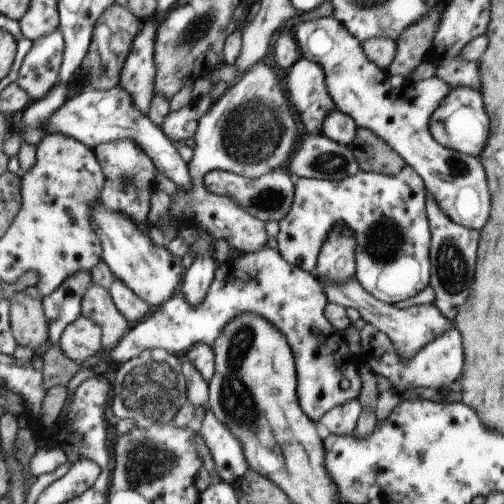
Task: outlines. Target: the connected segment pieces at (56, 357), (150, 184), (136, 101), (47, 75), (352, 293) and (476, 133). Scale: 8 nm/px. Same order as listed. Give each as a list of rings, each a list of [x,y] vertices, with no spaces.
[[[59,344],[49,346],[43,356],[41,356],[41,380],[43,380],[43,390],[47,392],[53,386],[67,386],[67,382],[73,378],[73,374],[77,370],[81,370],[81,366],[73,360],[69,360]]]
[[[129,140],[97,144],[93,152],[105,174],[105,186],[99,194],[99,200],[105,202],[105,208],[113,212],[123,212],[135,224],[139,226],[147,224],[147,228],[151,228],[147,222],[147,214],[151,202],[157,200],[157,190],[155,190],[155,166],[151,164],[149,156],[145,156],[145,152]]]
[[[143,22],[141,32],[135,36],[131,52],[125,60],[121,82],[117,84],[133,98],[133,106],[139,108],[145,116],[155,96],[155,88],[153,88],[155,86],[155,64],[153,64],[155,34],[157,34],[157,24]]]
[[[59,30],[33,40],[29,54],[23,58],[19,68],[19,80],[15,80],[33,100],[45,98],[47,92],[57,84],[59,68],[63,64],[65,40]]]
[[[351,278],[349,282],[341,284],[341,286],[325,286],[323,288],[329,304],[337,304],[337,306],[343,306],[345,310],[347,308],[355,308],[361,316],[361,320],[365,324],[371,324],[375,326],[377,330],[381,330],[391,342],[393,346],[397,348],[397,354],[403,358],[403,360],[409,360],[413,354],[417,354],[425,344],[429,344],[433,338],[441,336],[445,330],[449,330],[453,326],[451,320],[447,320],[435,304],[423,304],[423,306],[411,306],[411,308],[405,308],[405,310],[399,310],[397,306],[391,306],[391,304],[385,304],[377,298],[373,298],[369,292],[365,292],[365,288],[361,288],[361,284]]]
[[[465,86],[449,88],[447,96],[439,102],[439,108],[429,118],[429,132],[437,144],[475,158],[487,138],[487,116],[483,112],[479,92]]]

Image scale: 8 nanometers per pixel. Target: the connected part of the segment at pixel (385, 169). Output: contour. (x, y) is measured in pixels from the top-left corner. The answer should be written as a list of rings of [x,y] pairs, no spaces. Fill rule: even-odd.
[[[357,130],[353,142],[347,144],[347,148],[359,164],[359,172],[395,176],[401,168],[405,168],[405,160],[369,130]]]

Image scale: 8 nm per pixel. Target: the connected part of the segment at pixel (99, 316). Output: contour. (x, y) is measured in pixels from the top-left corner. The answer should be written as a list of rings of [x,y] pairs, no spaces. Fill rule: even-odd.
[[[93,282],[87,286],[81,298],[81,316],[91,318],[97,326],[101,326],[101,332],[103,332],[101,344],[107,348],[107,352],[113,350],[129,330],[127,318],[115,308],[113,298],[109,296],[109,290]]]

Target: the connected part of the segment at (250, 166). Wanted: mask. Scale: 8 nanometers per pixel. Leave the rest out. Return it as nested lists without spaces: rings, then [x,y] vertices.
[[[261,60],[251,66],[245,74],[239,74],[239,78],[225,90],[225,94],[199,118],[197,124],[197,132],[195,132],[195,146],[193,146],[193,158],[187,162],[189,168],[189,176],[191,176],[191,192],[189,198],[185,200],[177,200],[177,202],[169,202],[169,216],[173,218],[175,228],[181,226],[197,226],[199,230],[205,230],[207,234],[215,238],[225,238],[227,244],[231,244],[231,250],[241,254],[251,254],[251,252],[259,252],[261,248],[265,248],[265,240],[269,238],[265,234],[265,222],[257,220],[255,216],[251,216],[245,208],[241,208],[233,198],[229,196],[217,196],[211,194],[205,188],[205,174],[213,172],[213,170],[223,170],[223,172],[231,172],[237,176],[243,176],[247,180],[257,180],[259,176],[283,168],[293,152],[293,146],[297,142],[297,112],[295,108],[291,108],[291,102],[287,100],[287,88],[283,88],[281,80],[277,78],[277,74],[273,74],[265,64],[261,64]]]

